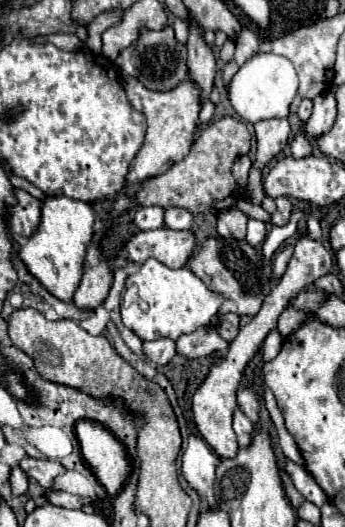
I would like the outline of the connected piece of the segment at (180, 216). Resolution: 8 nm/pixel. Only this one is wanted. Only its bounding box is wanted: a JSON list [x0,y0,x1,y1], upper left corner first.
[164,207,192,231]

